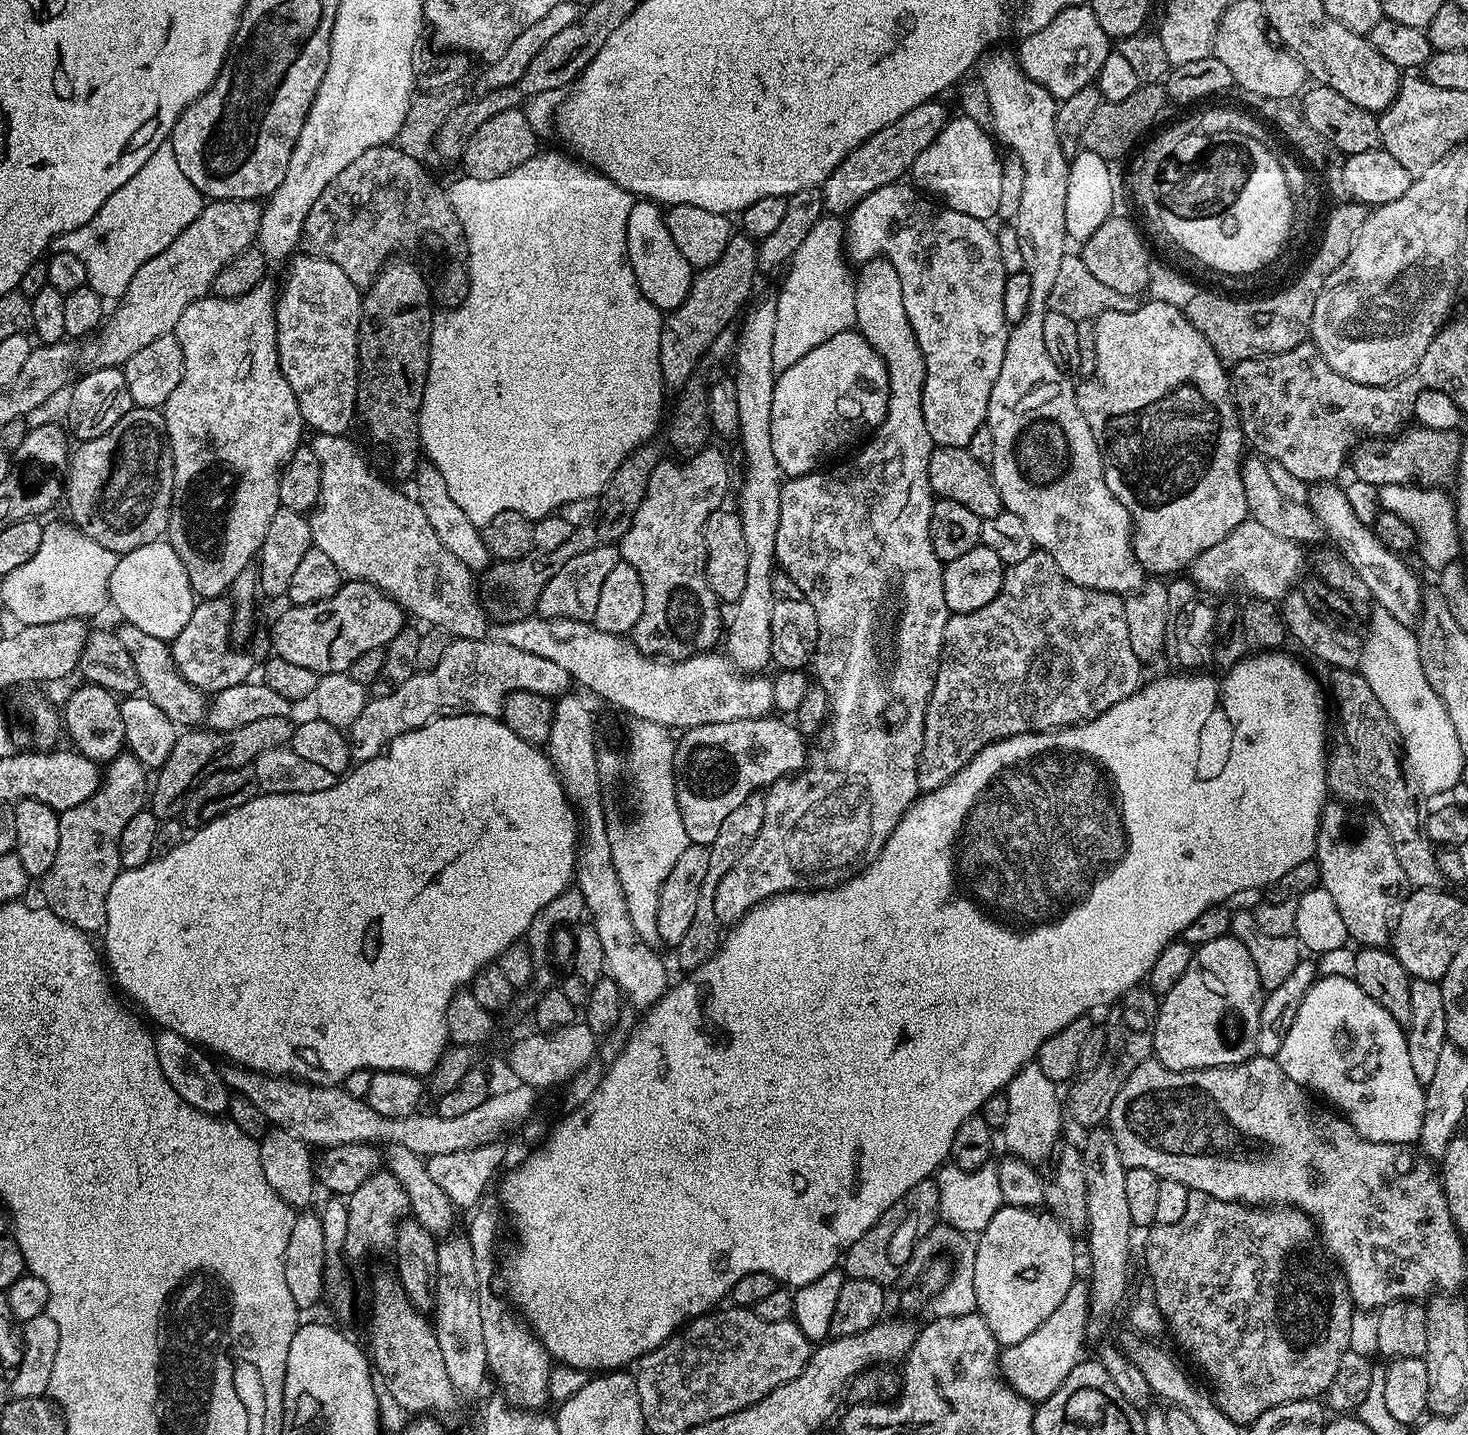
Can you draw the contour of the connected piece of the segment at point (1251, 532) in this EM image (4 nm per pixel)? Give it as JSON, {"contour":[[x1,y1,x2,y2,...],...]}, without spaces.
{"contour":[[1251,518,1242,521,1222,542,1210,546,1210,550,1202,550,1198,558,1190,565,1190,578,1205,594,1212,592,1228,592,1232,587,1249,592,1249,597,1283,601,1284,597,1297,587,1300,575,1306,572,1306,552,1301,545,1290,538,1278,538,1266,526,1260,525]]}

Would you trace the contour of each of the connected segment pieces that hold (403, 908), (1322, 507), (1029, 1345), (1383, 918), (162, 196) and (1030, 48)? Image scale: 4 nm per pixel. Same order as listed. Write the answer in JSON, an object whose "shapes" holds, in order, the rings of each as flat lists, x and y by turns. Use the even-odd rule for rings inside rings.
{"shapes":[[[440,716,440,717,438,717,438,719,437,719,437,720,431,720,431,722,429,722,429,723,428,723,428,725,427,725,427,726,425,726,425,727,424,727,424,728,415,728,415,729,414,729,414,730,410,730,410,731,409,731,409,732,407,732,407,733,406,733,406,734,402,734,402,735,401,735,401,736,399,736,399,737,398,737,398,738,394,738,394,739,393,739,393,740,391,740,391,741,390,741,390,742,389,742,389,744,388,744,388,746,387,746,387,748,385,748,385,749,384,749,384,752,383,752,383,753,382,753,382,755,381,755,381,756,375,756,375,757,374,757,374,758,370,758,370,759,369,759,369,760,361,760,361,761,359,761,359,763,357,763,357,764,356,764,356,765,355,765,355,767,353,767,353,768,352,768,352,769,351,769,351,771,349,771,349,772,348,772,348,773,347,773,347,774,344,774,344,775,341,775,341,776,340,776,340,777,339,777,339,779,337,779,337,782,336,782,336,784,335,784,335,785,334,785,334,786,330,786,330,790,318,790,318,791,317,791,317,792,315,792,315,793,314,793,314,794,261,794,261,795,259,795,259,796,255,796,255,798,253,798,253,800,251,800,251,801,250,801,250,802,246,802,246,803,245,803,245,804,244,804,244,807,242,807,242,808,235,808,235,809,234,809,234,810,230,810,230,811,229,811,229,812,228,812,228,814,227,814,227,816,219,816,219,817,218,817,218,818,214,818,214,819,213,819,213,820,212,820,212,823,211,823,211,824,205,824,205,825,204,825,204,827,203,827,203,829,202,829,202,830,196,830,196,831,193,831,193,832,192,832,192,833,191,833,191,835,189,835,189,836,188,836,188,837,187,837,187,838,186,838,186,839,185,839,185,840,183,840,183,842,182,842,182,843,181,843,181,844,180,844,180,846,179,846,179,847,178,847,178,848,175,848,175,849,174,849,174,850,170,850,170,851,169,851,169,852,166,852,166,853,163,853,163,854,160,854,160,855,157,855,157,856,156,856,156,857,155,857,155,860,154,860,154,862,149,862,149,863,146,863,146,864,143,864,143,866,141,866,141,868,134,868,134,869,131,869,131,870,122,870,122,871,120,871,120,872,119,872,119,874,118,874,118,875,116,875,116,881,115,881,115,882,114,882,114,886,110,886,110,894,109,894,109,895,108,895,108,905,107,905,107,906,106,906,106,918,107,918,107,919,108,919,108,921,107,921,107,922,106,922,106,926,105,926,105,927,104,927,104,931,103,931,103,933,102,933,102,939,104,939,104,956,105,956,105,957,104,957,104,956,103,956,103,959,104,959,104,960,105,960,105,961,106,961,106,968,107,968,107,971,108,971,108,972,109,972,109,973,110,973,110,976,111,976,111,979,112,979,112,980,113,980,113,981,114,981,114,984,115,984,115,987,116,987,116,988,117,988,117,989,119,989,119,991,120,991,120,988,121,988,121,990,122,990,122,991,124,991,124,992,125,992,125,994,126,994,126,995,128,995,128,996,129,996,129,998,130,998,130,999,132,999,132,1000,133,1000,133,1002,134,1002,134,1003,136,1003,136,1004,137,1004,137,1006,138,1006,138,1007,140,1007,140,1008,144,1008,144,1012,145,1012,145,1014,146,1014,146,1015,148,1015,148,1016,149,1016,149,1018,150,1018,150,1019,152,1019,152,1020,153,1020,153,1022,154,1022,154,1023,156,1023,156,1024,160,1024,160,1025,156,1025,156,1026,159,1026,159,1027,160,1027,160,1028,161,1028,161,1029,164,1029,164,1030,167,1030,167,1031,170,1031,170,1032,177,1032,177,1033,178,1033,178,1034,182,1034,182,1038,186,1038,186,1039,187,1039,187,1040,189,1040,189,1041,190,1041,190,1042,191,1042,191,1044,198,1044,198,1045,200,1045,200,1047,201,1047,201,1048,203,1048,203,1049,205,1049,205,1050,207,1050,207,1051,208,1051,208,1052,209,1052,209,1053,212,1053,212,1054,215,1054,215,1055,216,1055,216,1056,217,1056,217,1057,220,1057,220,1056,225,1056,225,1058,226,1058,226,1059,228,1059,228,1062,231,1062,231,1063,232,1063,232,1064,233,1064,233,1065,236,1065,236,1066,239,1066,239,1067,242,1067,242,1068,247,1068,247,1069,248,1069,248,1071,250,1071,250,1072,261,1072,261,1073,262,1073,262,1074,266,1074,266,1075,267,1075,267,1076,286,1076,286,1077,289,1077,289,1078,295,1078,295,1079,298,1079,298,1080,302,1080,302,1081,304,1081,304,1083,306,1083,306,1084,330,1084,330,1085,333,1085,333,1086,336,1086,336,1085,339,1085,339,1084,340,1084,340,1083,341,1083,341,1082,343,1082,343,1080,345,1080,345,1078,346,1078,346,1077,347,1077,347,1076,349,1076,349,1075,350,1075,350,1074,354,1074,354,1070,362,1070,362,1069,363,1069,363,1068,370,1068,370,1069,373,1069,373,1070,375,1070,375,1071,377,1071,377,1072,409,1072,409,1073,410,1073,410,1074,414,1074,414,1075,415,1075,415,1076,418,1076,418,1077,421,1077,421,1078,424,1078,424,1077,427,1077,427,1076,428,1076,428,1075,429,1075,429,1074,430,1074,430,1073,432,1073,432,1072,433,1072,433,1071,434,1071,434,1070,435,1070,435,1069,436,1069,436,1064,437,1064,437,1063,438,1063,438,1062,439,1062,439,1060,440,1060,440,1059,441,1059,441,1058,442,1058,442,1054,443,1054,443,1053,444,1053,444,1049,445,1049,445,1048,447,1048,447,1047,449,1047,449,1044,450,1044,450,1041,449,1041,449,1039,448,1039,448,1026,447,1026,447,1024,446,1024,446,1012,447,1012,447,1011,448,1011,448,1010,450,1010,450,1002,451,1002,451,1001,452,1001,452,999,453,999,453,998,454,998,454,994,455,994,455,993,456,993,456,992,458,992,458,991,461,991,461,989,463,989,463,988,464,988,464,987,465,987,465,986,468,986,468,985,471,985,471,982,472,982,472,979,473,979,473,978,474,978,474,977,475,977,475,976,476,976,476,975,477,975,477,974,478,974,478,970,482,970,482,969,483,969,483,968,484,968,484,965,485,965,485,963,486,963,486,962,488,962,488,961,491,961,491,960,492,960,492,959,493,959,493,956,494,956,494,953,496,953,496,954,499,954,499,953,502,953,502,952,504,952,504,951,505,951,505,950,506,950,506,946,510,946,510,945,511,945,511,944,512,944,512,943,513,943,513,942,515,942,515,941,516,941,516,940,519,940,519,939,521,939,521,937,523,937,523,936,524,936,524,935,525,935,525,933,527,933,527,931,528,931,528,927,529,927,529,926,530,926,530,922,534,922,534,918,535,918,535,917,536,917,536,915,537,915,537,914,538,914,538,910,542,910,542,906,546,906,546,902,554,902,554,898,558,898,558,894,562,894,562,893,563,893,563,892,567,892,567,891,568,891,568,889,569,889,569,887,570,887,570,885,571,885,571,884,572,884,572,883,573,883,573,880,574,880,574,873,575,873,575,871,576,871,576,845,577,845,577,843,578,843,578,817,577,817,577,814,576,814,576,810,575,810,575,808,573,808,573,806,572,806,572,804,571,804,571,802,570,802,570,801,569,801,569,800,568,800,568,795,567,795,567,794,566,794,566,793,565,793,565,792,564,792,564,787,563,787,563,786,562,786,562,785,560,785,560,778,559,778,559,776,557,776,557,775,556,775,556,770,555,770,555,768,553,768,553,766,552,766,552,762,551,762,551,760,549,760,549,759,548,759,548,757,547,757,547,755,545,755,545,753,544,753,544,752,543,752,543,751,541,751,541,749,540,749,540,748,539,748,539,747,537,747,537,745,535,745,535,744,531,744,531,743,530,743,530,742,526,742,526,741,525,741,525,740,523,740,523,739,522,739,522,738,518,738,518,734,514,734,514,730,510,730,510,729,509,729,509,728,508,728,508,727,506,727,506,725,504,725,504,722,503,722,503,719,500,719,500,718,493,718,493,717,491,717,491,716],[484,924,492,924,492,948,493,948,493,950,494,950,494,952,493,952,493,956,492,956,492,952,491,952,491,950,490,950,490,949,488,949,488,948,484,948]],[[1321,482,1311,485,1308,489,1307,505,1312,509,1316,517,1320,519,1320,525,1324,527,1327,537,1333,540,1335,547,1358,570,1358,578,1366,582,1373,601,1379,607,1384,608,1398,622,1409,626,1415,625,1420,619,1420,605,1422,603,1422,591,1420,592,1420,580,1408,569,1408,564,1403,555,1391,552,1376,536,1371,527,1368,528,1360,521,1352,500,1339,488,1336,482]],[[1078,1278,1070,1286,1070,1290,1066,1290,1061,1305,1038,1330,1034,1330,1022,1342,1007,1345,1001,1351,1001,1375,1020,1396,1039,1404,1048,1398,1065,1381,1074,1366,1080,1363,1087,1341,1085,1330,1088,1325,1090,1301,1092,1294,1089,1281]],[[1325,804,1320,813,1314,859,1320,868,1319,887,1334,898,1334,906,1338,906,1342,922,1346,922,1349,937,1365,948,1385,947,1392,939,1394,909,1409,883,1379,816,1360,806]],[[165,142,154,150,154,154,150,154,150,158,146,158,146,166,142,166,142,170,138,170,138,174,134,174,126,186,118,186,118,190,106,198,102,210,98,210,98,214,94,214,86,226,78,226,78,230,57,236,54,248,58,252,78,254,86,266,87,287,104,297,105,301,116,302,126,294,126,286,130,286,130,278,138,274,138,266,146,266,154,254,162,254,162,250,166,250,166,246,170,246,170,242,174,242,174,238,178,238,178,234,182,234,182,230,186,230,186,226,198,218,205,203,205,197,196,189,194,182,182,174,171,143]],[[1086,2,1068,7,1042,30,1023,37,1019,44,1016,57,1020,68,1059,101,1089,87,1100,75,1102,64,1112,51,1112,41]]]}

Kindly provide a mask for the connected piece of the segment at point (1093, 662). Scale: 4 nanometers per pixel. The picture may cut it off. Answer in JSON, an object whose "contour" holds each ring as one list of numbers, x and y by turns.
{"contour":[[1034,550,1030,558,1026,558,1023,562,1007,565,1004,581,994,602,986,602,982,610,949,615,944,631,944,648,940,651,940,665,928,699,928,713,924,719,924,745,922,754,918,758,918,786,921,793,933,792,946,782,950,782,950,778,954,778,958,770,965,768,987,744,992,744,995,740,1005,740,1007,736,1017,736,1027,732,1050,732,1057,728,1069,728,1072,724,1082,724,1085,720,1093,720,1098,714,1110,710,1110,706,1122,702,1122,698,1130,698,1130,694,1134,694,1142,684,1142,679,1140,680,1142,661,1130,646,1124,602,1123,595,1099,592,1070,582,1060,573,1054,558,1050,558,1048,552]]}

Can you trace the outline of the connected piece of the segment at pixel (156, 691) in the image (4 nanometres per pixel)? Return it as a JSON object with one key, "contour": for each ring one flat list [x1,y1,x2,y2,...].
{"contour":[[124,622,121,625,121,628,115,629,115,634,134,661,134,670,138,670,140,692,147,696,150,702,154,702,154,706,158,706,158,710,162,710,162,714,166,714,166,718,170,718,170,722,174,722,178,726,199,725,196,723,199,720,201,723,206,716,205,693,190,686,186,682,186,678,182,678,172,657,169,641,154,638,150,634,144,633,143,630,138,630,138,626,133,624]]}

